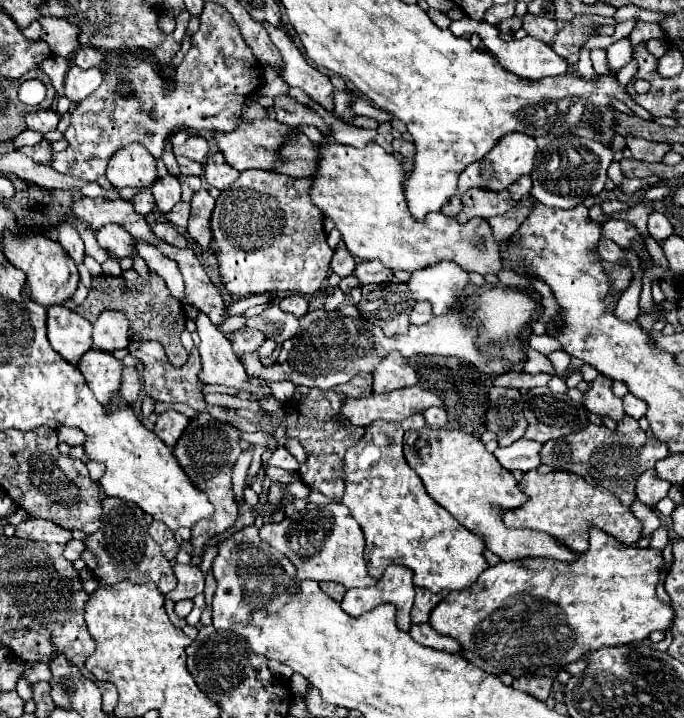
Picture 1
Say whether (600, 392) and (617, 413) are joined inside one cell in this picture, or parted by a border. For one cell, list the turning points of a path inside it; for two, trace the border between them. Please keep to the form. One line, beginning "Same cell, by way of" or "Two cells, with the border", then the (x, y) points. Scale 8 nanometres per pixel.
Same cell, by way of (610, 403)

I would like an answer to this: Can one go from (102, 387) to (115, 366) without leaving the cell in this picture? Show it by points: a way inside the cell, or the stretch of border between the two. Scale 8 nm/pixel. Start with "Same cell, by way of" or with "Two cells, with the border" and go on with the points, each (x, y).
Same cell, by way of (114, 380)

